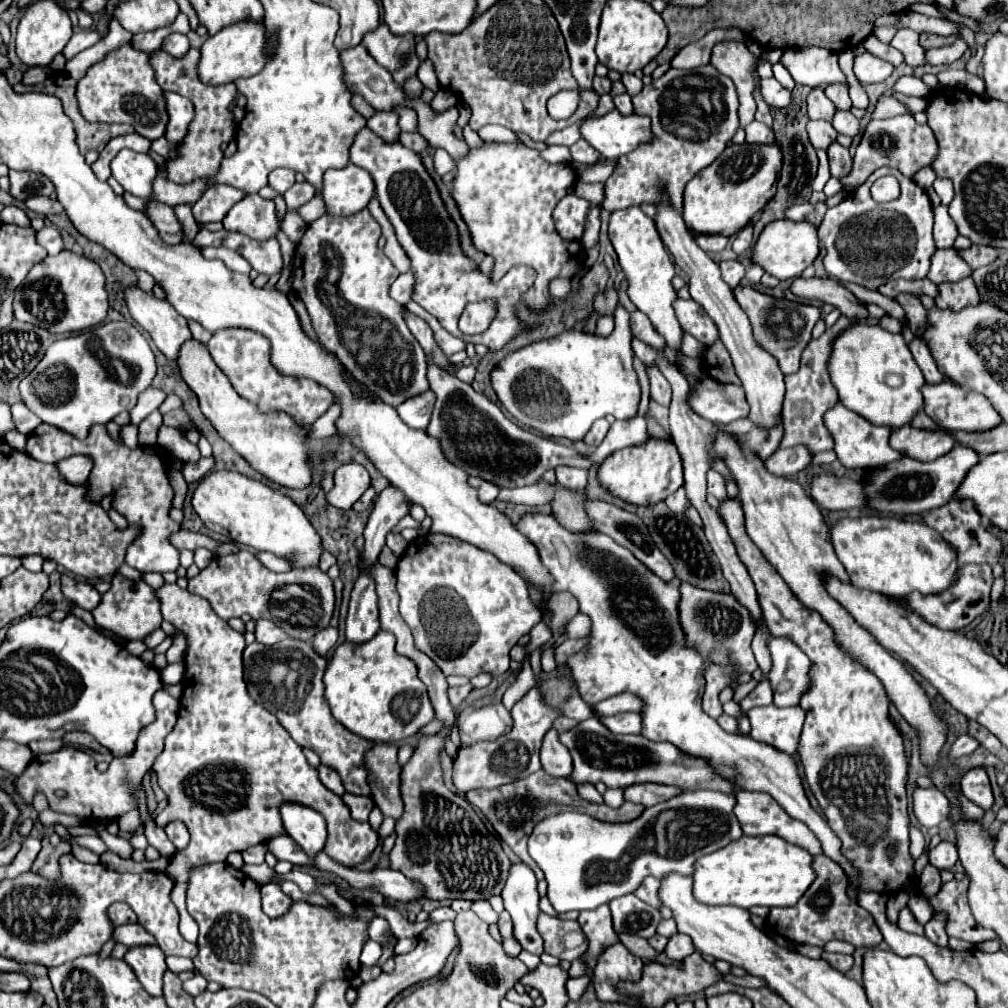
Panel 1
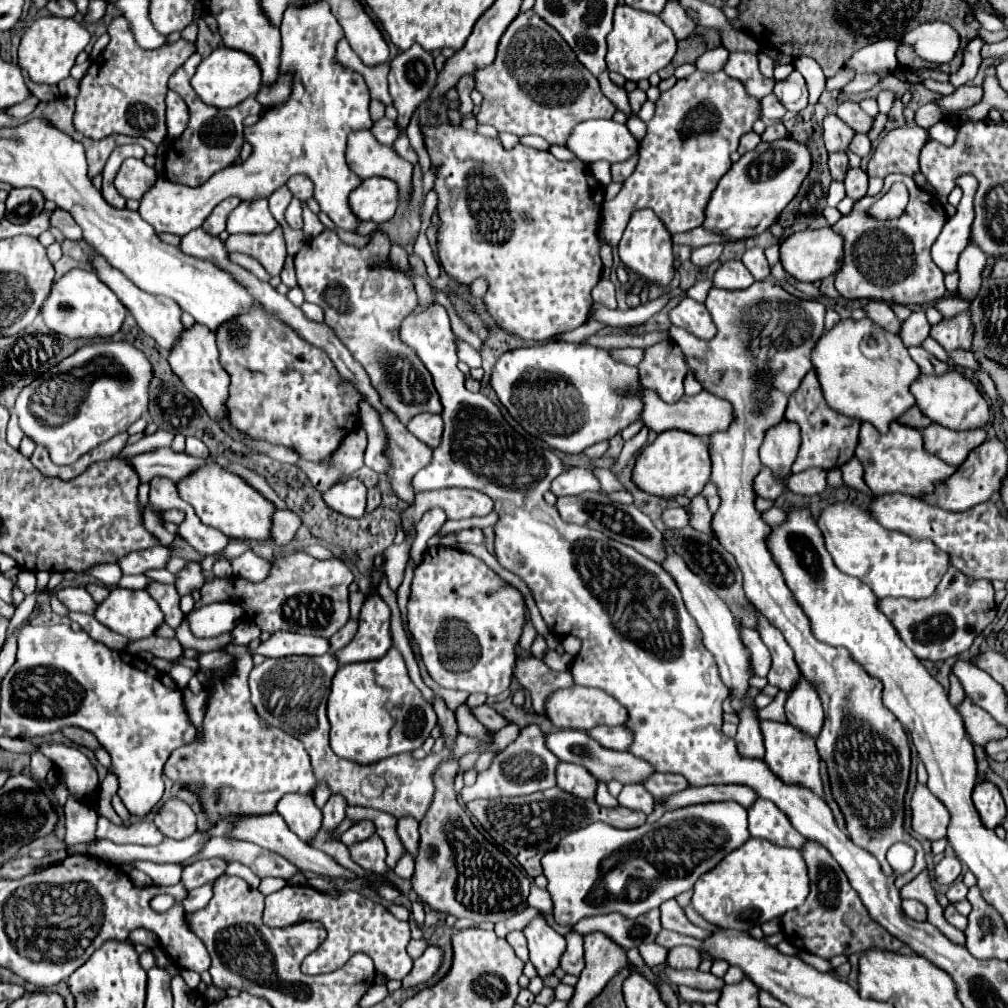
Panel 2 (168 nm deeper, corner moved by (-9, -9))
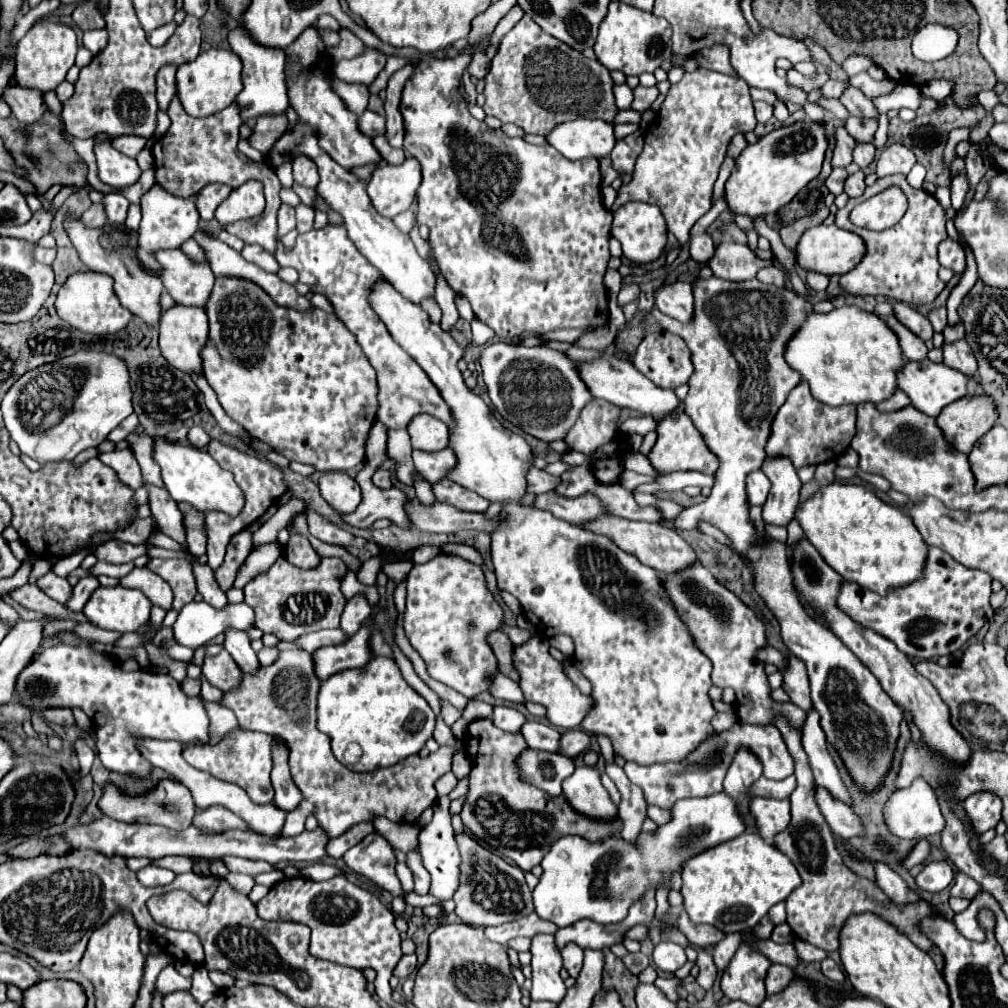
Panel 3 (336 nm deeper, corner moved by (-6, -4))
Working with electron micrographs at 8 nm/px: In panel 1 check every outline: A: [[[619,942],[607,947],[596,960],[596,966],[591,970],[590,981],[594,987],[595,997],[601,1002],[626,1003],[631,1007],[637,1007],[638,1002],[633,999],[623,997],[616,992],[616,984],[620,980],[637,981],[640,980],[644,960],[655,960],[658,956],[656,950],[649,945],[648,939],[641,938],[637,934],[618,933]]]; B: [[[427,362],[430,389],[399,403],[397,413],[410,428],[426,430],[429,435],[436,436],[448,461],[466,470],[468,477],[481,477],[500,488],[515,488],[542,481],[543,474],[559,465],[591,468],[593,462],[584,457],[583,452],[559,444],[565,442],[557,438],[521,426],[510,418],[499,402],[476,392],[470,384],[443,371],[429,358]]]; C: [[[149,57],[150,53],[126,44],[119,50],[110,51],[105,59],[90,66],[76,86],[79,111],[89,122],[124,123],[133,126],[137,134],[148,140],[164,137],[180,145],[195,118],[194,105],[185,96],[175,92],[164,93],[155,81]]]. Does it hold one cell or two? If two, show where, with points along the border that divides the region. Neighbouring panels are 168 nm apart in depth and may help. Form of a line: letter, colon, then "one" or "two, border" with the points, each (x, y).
A: two, border (619, 942), (631, 951), (643, 960)
B: two, border (430, 388), (434, 393), (435, 401), (426, 429)
C: two, border (164, 93), (165, 107), (168, 114), (164, 136)

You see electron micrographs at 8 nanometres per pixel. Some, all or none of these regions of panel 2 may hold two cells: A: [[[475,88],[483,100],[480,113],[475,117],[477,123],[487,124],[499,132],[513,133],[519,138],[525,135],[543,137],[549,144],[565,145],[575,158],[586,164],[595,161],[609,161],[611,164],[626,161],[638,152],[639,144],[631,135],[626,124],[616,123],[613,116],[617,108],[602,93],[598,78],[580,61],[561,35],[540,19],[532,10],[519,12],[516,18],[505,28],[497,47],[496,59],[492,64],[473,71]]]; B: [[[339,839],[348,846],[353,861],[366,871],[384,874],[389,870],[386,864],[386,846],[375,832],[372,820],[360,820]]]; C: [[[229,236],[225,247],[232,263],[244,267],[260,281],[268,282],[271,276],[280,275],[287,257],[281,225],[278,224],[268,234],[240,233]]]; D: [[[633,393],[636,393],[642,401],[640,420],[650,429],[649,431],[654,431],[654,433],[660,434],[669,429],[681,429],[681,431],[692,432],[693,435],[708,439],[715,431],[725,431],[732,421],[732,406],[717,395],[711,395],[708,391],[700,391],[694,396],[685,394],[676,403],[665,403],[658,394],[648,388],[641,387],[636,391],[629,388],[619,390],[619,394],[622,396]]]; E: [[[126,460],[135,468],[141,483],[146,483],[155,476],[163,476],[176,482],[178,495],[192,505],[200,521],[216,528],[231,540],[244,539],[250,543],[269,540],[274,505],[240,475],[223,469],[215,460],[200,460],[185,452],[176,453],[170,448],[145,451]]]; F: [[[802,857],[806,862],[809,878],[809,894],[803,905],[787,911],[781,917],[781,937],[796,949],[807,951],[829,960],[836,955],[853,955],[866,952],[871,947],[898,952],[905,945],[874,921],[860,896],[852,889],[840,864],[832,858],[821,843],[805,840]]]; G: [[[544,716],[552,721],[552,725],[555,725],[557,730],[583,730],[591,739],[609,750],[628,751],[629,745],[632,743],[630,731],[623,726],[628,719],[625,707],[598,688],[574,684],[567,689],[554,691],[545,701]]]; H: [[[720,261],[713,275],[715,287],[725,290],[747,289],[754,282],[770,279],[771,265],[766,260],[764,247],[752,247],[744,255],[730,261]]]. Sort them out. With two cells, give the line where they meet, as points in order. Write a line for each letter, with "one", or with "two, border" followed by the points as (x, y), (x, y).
A: two, border (612, 120), (591, 118), (579, 122), (571, 130), (565, 144)
B: two, border (375, 832), (363, 841), (354, 842), (348, 846)
C: two, border (229, 252), (238, 250), (249, 254), (271, 275)
D: one
E: two, border (205, 460), (191, 471), (176, 482)
F: one
G: two, border (622, 726), (620, 724), (598, 725), (592, 727), (587, 732)
H: two, border (739, 256), (739, 259), (755, 281)

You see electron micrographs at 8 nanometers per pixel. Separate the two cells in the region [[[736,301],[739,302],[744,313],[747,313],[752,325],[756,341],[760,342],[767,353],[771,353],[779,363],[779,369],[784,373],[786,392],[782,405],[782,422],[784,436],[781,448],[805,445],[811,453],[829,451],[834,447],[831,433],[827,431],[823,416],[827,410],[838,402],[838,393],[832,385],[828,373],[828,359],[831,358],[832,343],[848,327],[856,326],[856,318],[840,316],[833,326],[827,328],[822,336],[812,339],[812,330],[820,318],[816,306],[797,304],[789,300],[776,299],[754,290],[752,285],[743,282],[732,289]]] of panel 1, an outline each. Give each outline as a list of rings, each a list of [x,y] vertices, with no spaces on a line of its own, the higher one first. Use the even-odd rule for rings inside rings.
[[[746,282],[732,289],[732,293],[735,293],[736,301],[739,302],[744,313],[747,313],[756,341],[760,342],[767,353],[771,353],[772,357],[776,358],[779,369],[784,375],[797,373],[801,356],[809,341],[812,340],[813,326],[820,318],[820,312],[816,306],[772,298],[757,292]]]
[[[840,316],[833,326],[827,328],[822,336],[809,341],[800,360],[797,373],[784,375],[786,392],[782,405],[782,422],[784,436],[781,440],[781,448],[805,445],[811,453],[829,451],[834,447],[831,433],[827,431],[823,416],[827,410],[838,402],[838,393],[835,385],[832,385],[830,373],[828,373],[828,359],[831,358],[832,343],[848,327],[856,326],[856,318]]]

